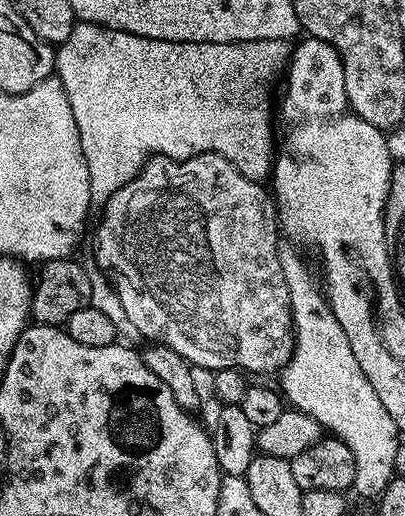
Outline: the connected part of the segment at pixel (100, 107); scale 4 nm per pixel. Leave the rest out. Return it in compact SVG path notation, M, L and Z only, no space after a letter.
M76 22L73 33L69 33L64 43L58 44L54 74L64 83L64 91L68 94L70 108L73 109L74 120L77 121L82 152L85 153L85 162L89 167L89 193L92 204L107 203L109 197L113 197L113 193L121 189L121 185L137 177L137 173L153 155L164 155L170 159L188 159L212 151L215 155L225 157L225 161L229 161L245 177L249 177L249 181L263 183L272 174L276 156L273 147L271 151L271 103L267 100L267 79L284 70L292 50L292 44L286 39L258 39L244 43L178 43L141 37L112 27L102 27L96 23Z

